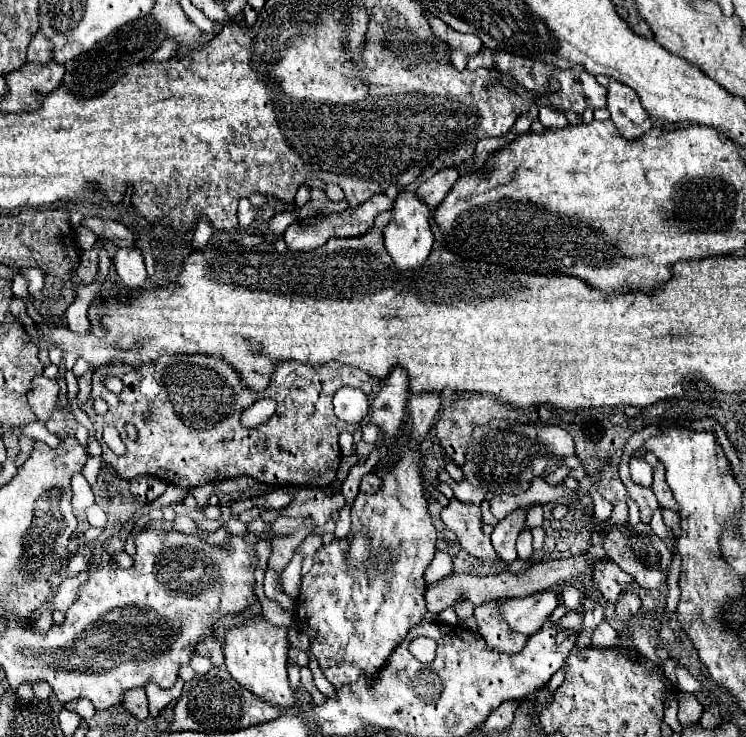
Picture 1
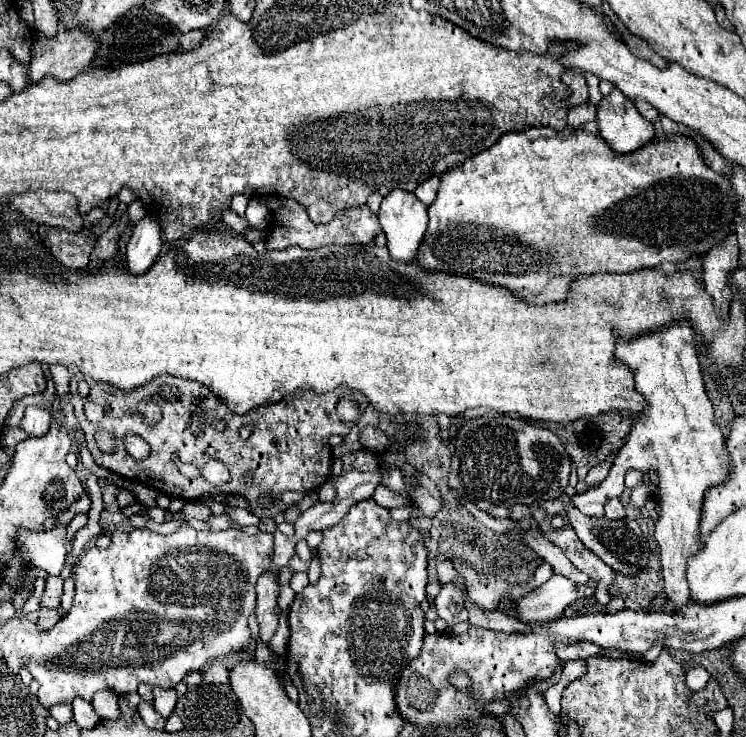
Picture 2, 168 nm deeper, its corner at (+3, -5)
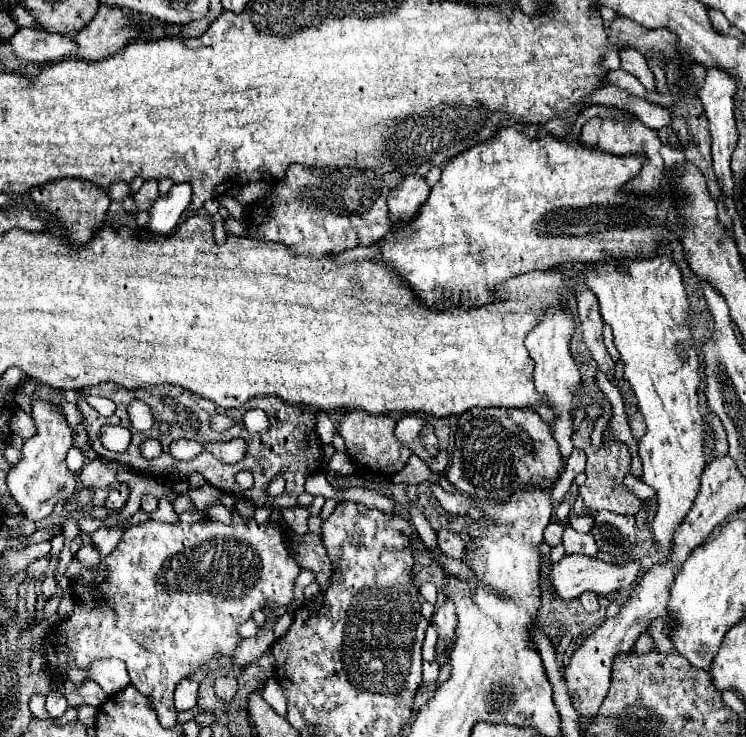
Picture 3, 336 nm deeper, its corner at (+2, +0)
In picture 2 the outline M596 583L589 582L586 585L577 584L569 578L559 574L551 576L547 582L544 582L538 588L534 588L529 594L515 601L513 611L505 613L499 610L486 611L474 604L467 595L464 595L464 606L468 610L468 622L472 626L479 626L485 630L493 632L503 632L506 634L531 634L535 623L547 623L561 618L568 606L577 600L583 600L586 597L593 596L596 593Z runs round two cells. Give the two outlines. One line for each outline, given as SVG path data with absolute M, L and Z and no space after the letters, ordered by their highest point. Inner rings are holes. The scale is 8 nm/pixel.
M559 574L551 576L538 588L515 601L510 617L527 623L547 623L561 618L568 606L577 600L593 596L596 583L577 584Z
M464 595L463 600L469 614L468 622L472 626L506 634L531 634L533 631L533 623L521 622L521 620L510 617L509 613L499 610L482 610L467 595Z

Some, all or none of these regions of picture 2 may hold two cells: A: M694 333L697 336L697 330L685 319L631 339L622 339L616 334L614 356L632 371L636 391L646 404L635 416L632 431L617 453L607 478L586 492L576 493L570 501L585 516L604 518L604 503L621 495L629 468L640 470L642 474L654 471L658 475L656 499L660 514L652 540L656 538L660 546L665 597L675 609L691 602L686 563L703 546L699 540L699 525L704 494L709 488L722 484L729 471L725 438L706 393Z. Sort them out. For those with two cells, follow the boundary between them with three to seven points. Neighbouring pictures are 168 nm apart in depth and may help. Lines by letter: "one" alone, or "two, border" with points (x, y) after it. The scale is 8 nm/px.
A: one

